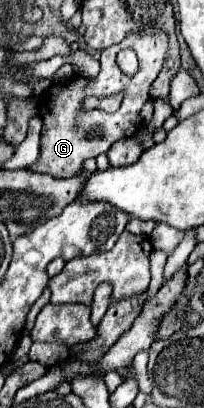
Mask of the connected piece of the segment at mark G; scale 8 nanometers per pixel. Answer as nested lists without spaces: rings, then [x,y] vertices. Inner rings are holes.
[[[152,28],[150,32],[148,30],[142,30],[142,32],[130,32],[120,44],[114,44],[106,50],[102,50],[102,56],[100,56],[100,74],[96,78],[70,78],[70,80],[62,80],[58,84],[52,84],[50,90],[44,92],[42,96],[42,144],[40,144],[40,160],[30,168],[30,170],[36,170],[36,172],[42,172],[42,174],[52,174],[56,178],[66,178],[66,176],[74,176],[82,170],[82,162],[86,158],[96,158],[100,154],[106,154],[108,148],[120,140],[120,138],[130,138],[134,136],[136,132],[140,132],[142,128],[142,120],[140,120],[140,110],[142,106],[150,100],[150,86],[152,82],[156,80],[158,72],[162,70],[164,66],[164,60],[166,60],[166,54],[168,54],[168,36],[164,30],[160,28]],[[124,48],[132,48],[136,54],[138,54],[138,72],[134,76],[126,76],[126,74],[120,74],[118,66],[116,66],[116,54]],[[122,92],[124,98],[122,98],[122,106],[118,108],[118,112],[114,114],[108,114],[100,108],[96,110],[90,110],[86,114],[80,114],[80,102],[86,98],[86,96],[96,96],[96,98],[108,98],[112,94],[118,94]]]

